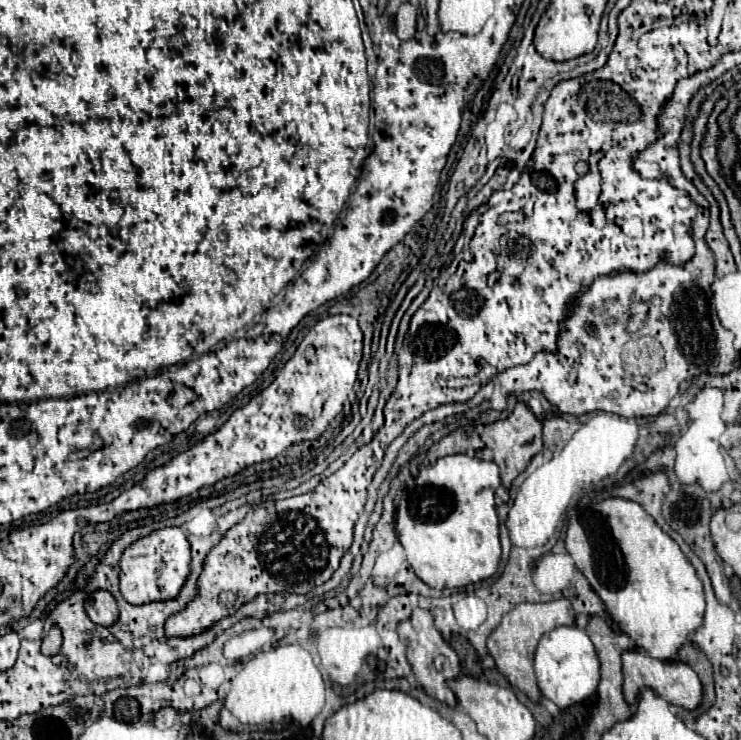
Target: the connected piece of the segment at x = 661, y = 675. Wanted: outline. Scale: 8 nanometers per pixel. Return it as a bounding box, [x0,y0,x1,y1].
[622,650,702,710]

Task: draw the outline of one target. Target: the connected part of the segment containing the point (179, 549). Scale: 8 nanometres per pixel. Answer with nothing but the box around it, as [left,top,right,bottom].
[120,528,190,604]

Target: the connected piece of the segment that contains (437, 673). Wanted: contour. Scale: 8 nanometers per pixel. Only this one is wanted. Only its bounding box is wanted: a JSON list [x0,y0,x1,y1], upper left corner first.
[398,608,461,706]

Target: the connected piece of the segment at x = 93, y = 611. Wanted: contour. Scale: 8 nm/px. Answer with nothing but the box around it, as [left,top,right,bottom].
[84,592,118,626]

